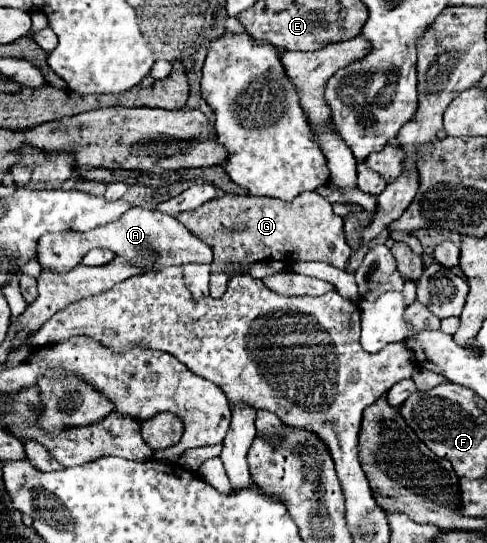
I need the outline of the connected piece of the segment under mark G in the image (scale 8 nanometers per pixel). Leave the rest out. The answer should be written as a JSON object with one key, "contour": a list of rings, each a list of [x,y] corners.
{"contour":[[[303,192],[293,202],[283,202],[277,198],[259,196],[235,196],[225,194],[213,198],[195,210],[187,210],[175,216],[193,236],[207,242],[213,250],[213,270],[211,270],[211,296],[219,298],[227,290],[231,276],[225,264],[251,266],[267,258],[281,260],[285,264],[295,262],[327,262],[335,268],[345,268],[351,258],[351,248],[345,240],[343,218],[335,216],[331,204],[323,200],[317,192]]]}

